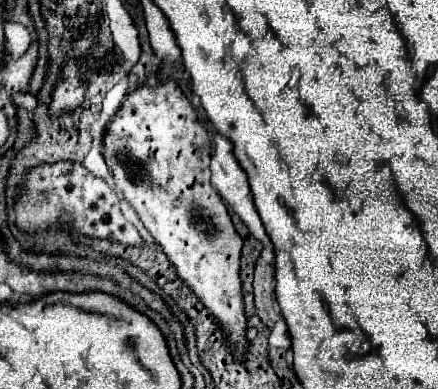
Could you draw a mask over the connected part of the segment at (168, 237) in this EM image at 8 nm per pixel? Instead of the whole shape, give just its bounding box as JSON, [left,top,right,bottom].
[102,81,248,359]

